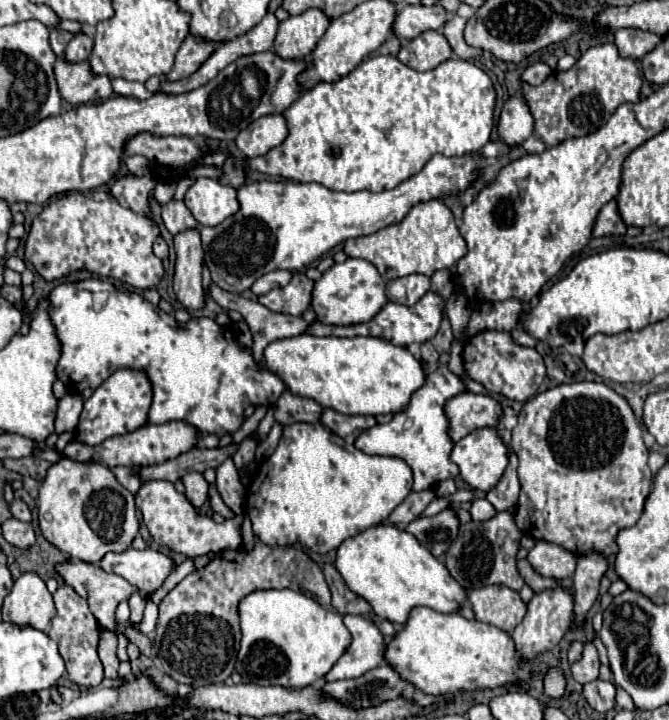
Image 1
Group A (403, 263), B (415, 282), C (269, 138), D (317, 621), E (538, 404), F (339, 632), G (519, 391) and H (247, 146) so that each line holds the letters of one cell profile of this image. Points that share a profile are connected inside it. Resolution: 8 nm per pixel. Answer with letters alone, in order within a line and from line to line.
A
B
C H
D F
E
G

